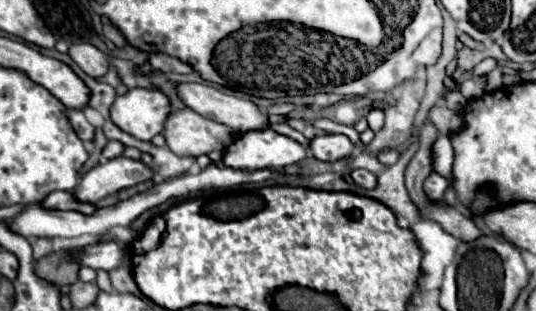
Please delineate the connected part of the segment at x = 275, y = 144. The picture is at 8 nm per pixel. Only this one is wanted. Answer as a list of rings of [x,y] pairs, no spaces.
[[[249,130],[239,134],[225,150],[223,164],[233,170],[283,168],[301,162],[307,150],[289,136],[273,130]]]

